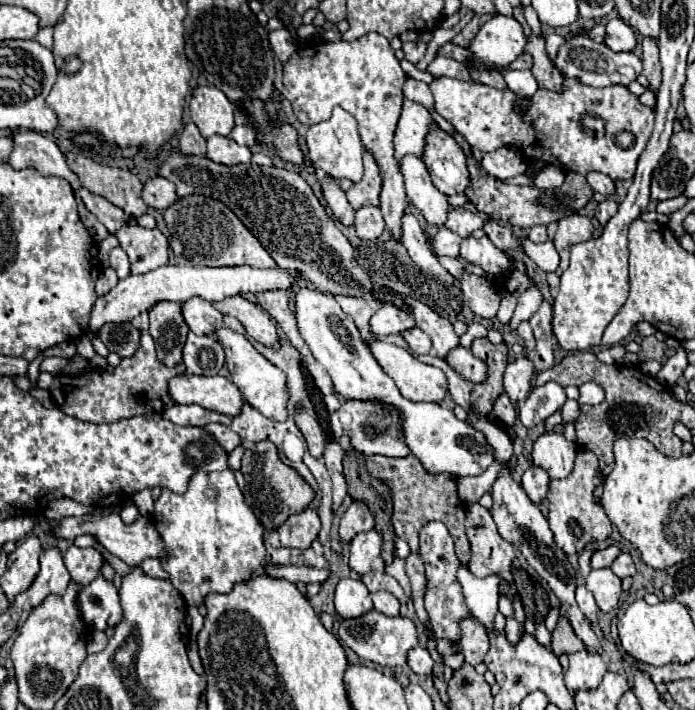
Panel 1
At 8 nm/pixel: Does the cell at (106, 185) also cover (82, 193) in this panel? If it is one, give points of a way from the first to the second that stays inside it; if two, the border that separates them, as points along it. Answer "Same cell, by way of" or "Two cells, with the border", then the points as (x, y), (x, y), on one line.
Two cells, with the border (81, 185), (90, 192), (103, 196), (114, 206), (119, 206), (127, 215), (135, 219)

